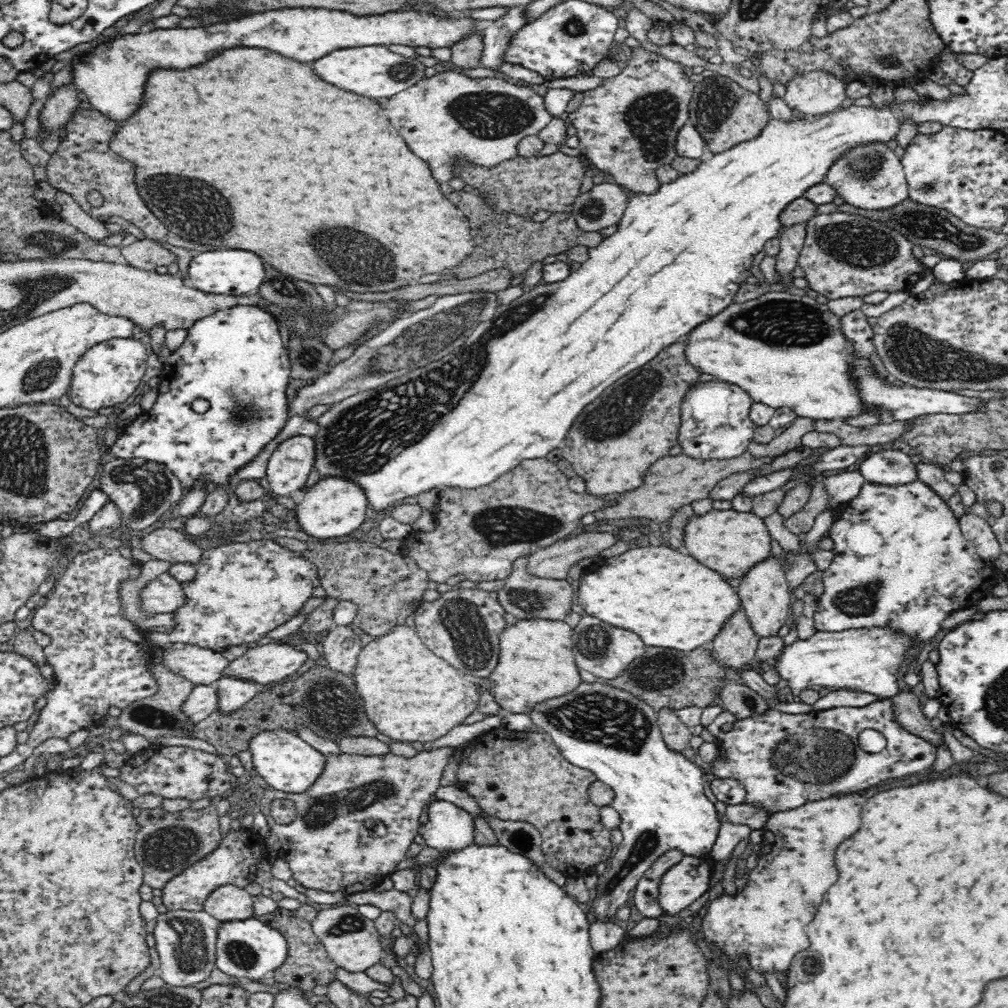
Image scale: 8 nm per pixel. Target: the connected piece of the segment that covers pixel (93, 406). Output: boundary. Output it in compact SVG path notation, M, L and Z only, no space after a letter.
M137 336L110 338L94 344L78 359L73 368L69 387L70 401L78 407L93 411L124 402L134 394L146 372L148 353L148 346L138 341Z

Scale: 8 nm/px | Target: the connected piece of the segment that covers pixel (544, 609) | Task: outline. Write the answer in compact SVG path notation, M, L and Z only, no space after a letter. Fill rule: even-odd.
M520 556L512 562L510 576L505 580L501 590L496 592L498 603L504 607L504 612L516 618L546 618L548 620L564 620L566 612L574 608L574 590L566 579L554 580L538 578L526 571L528 556Z

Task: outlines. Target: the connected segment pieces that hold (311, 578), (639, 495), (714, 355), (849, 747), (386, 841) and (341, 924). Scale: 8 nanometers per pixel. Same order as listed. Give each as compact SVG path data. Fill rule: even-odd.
M272 539L235 542L203 550L195 568L195 576L191 581L180 582L184 602L180 602L180 606L176 606L172 612L172 629L144 633L145 642L149 647L162 648L178 642L221 652L230 646L260 641L266 632L288 622L312 596L312 590L320 586L314 563L304 559L300 553L274 543Z
M748 451L736 458L726 460L690 458L684 453L675 457L666 455L658 462L654 462L654 466L650 466L648 472L644 472L640 488L602 497L602 500L605 500L605 506L592 514L597 522L647 518L663 525L681 506L709 498L711 490L726 476L742 470L760 468L763 464L771 464L773 459L772 457L753 458Z
M768 291L746 302L728 304L724 310L692 328L680 340L684 343L684 357L700 374L712 375L714 380L740 386L753 403L761 403L772 409L788 408L802 418L831 421L862 412L857 384L853 378L849 378L854 347L844 339L838 328L840 317L832 314L828 305L819 304L808 295Z
M879 698L866 706L830 708L828 710L809 711L790 714L768 708L762 714L752 714L738 720L734 714L722 711L707 726L715 736L718 746L718 758L712 760L709 773L714 778L732 778L746 789L744 804L762 809L764 813L784 812L805 805L807 802L824 800L846 793L864 792L888 779L900 778L913 772L922 772L930 768L936 760L936 747L904 728L900 727L892 713L892 701ZM866 729L876 730L886 739L886 746L880 752L864 752L859 746L859 734Z
M445 747L429 752L420 751L410 758L394 753L378 756L342 752L322 754L326 761L324 770L308 790L286 794L276 789L267 790L260 799L260 812L265 815L271 832L278 836L283 856L293 873L292 880L306 889L342 891L349 898L353 898L356 892L374 890L376 883L387 877L396 864L405 860L408 846L418 834L418 826L423 821L428 802L440 786L448 756L454 752L454 748ZM283 797L293 800L297 812L295 820L286 825L272 820L269 809L272 800Z
M342 903L341 906L315 912L311 925L315 935L325 946L329 958L348 972L364 972L366 968L380 963L380 959L385 957L375 923L364 918L352 906Z

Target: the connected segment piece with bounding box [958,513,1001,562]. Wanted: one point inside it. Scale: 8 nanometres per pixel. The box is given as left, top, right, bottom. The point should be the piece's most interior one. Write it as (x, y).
(975, 529)

